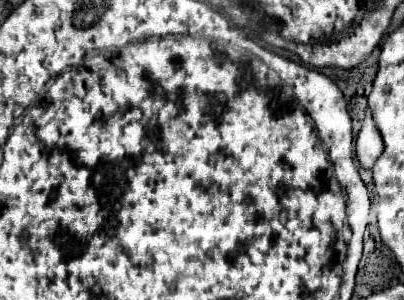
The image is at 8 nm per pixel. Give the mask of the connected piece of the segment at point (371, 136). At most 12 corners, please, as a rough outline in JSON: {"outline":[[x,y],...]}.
{"outline":[[370,112],[356,140],[356,158],[364,170],[372,170],[380,158],[382,136]]}

